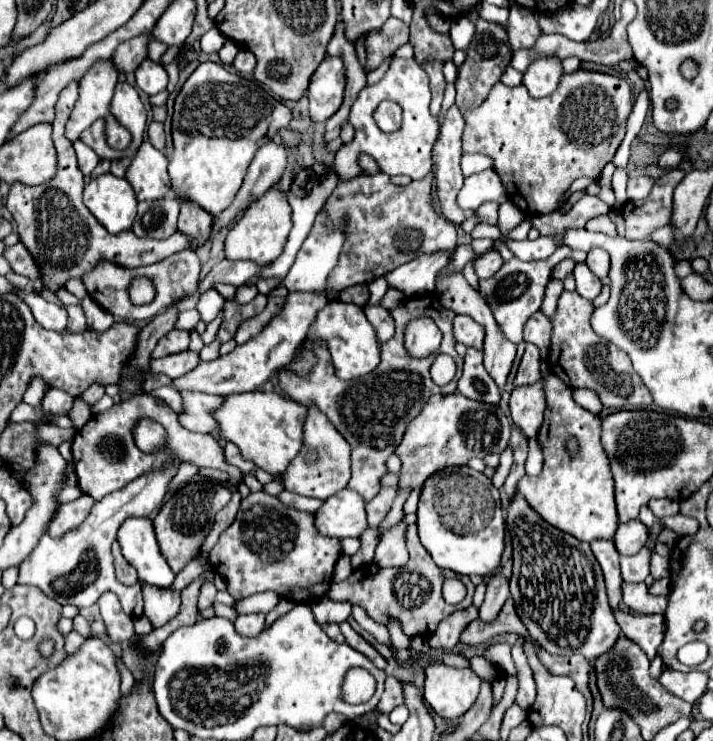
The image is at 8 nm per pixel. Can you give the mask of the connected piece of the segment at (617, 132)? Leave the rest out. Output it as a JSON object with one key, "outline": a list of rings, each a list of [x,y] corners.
{"outline":[[[579,67],[573,73],[561,77],[559,87],[541,99],[529,95],[525,85],[509,87],[503,83],[493,85],[489,97],[481,107],[465,113],[463,131],[463,153],[483,153],[493,159],[493,169],[497,171],[507,197],[529,215],[543,215],[557,209],[561,195],[579,177],[589,177],[597,181],[603,167],[613,159],[617,147],[625,137],[625,121],[633,107],[633,93],[625,79],[617,75],[607,75],[599,71],[589,71]]]}

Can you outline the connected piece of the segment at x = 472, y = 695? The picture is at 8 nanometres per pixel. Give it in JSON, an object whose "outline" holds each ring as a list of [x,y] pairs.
{"outline":[[[431,659],[425,667],[425,701],[443,719],[459,719],[477,699],[479,685],[481,685],[481,679],[473,673],[471,667],[457,669],[435,659]]]}

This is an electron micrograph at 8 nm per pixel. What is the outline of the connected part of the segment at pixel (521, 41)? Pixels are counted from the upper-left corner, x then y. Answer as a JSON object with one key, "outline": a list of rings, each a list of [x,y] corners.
{"outline":[[[513,5],[507,23],[507,33],[509,33],[509,43],[515,51],[533,47],[543,33],[539,27],[539,13],[525,9],[521,5]]]}

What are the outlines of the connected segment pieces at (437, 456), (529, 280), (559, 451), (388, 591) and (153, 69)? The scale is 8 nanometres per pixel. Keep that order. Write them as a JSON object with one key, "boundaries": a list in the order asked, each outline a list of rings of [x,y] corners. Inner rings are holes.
{"boundaries":[[[[449,393],[449,395],[433,395],[421,409],[421,413],[409,421],[403,441],[395,449],[397,457],[401,459],[399,471],[399,491],[415,489],[429,477],[443,467],[465,465],[471,457],[485,457],[489,453],[501,453],[509,443],[511,421],[505,417],[499,405],[487,405],[481,401],[467,399],[465,395]]],[[[560,247],[549,257],[549,259],[543,259],[543,261],[521,261],[521,259],[511,259],[507,261],[499,271],[497,275],[485,279],[485,281],[479,281],[479,293],[485,297],[487,305],[491,307],[493,315],[495,315],[495,321],[499,323],[503,335],[513,341],[515,345],[519,345],[523,341],[523,327],[525,323],[529,321],[529,317],[533,313],[539,311],[539,305],[541,305],[541,299],[543,299],[543,291],[545,291],[545,285],[549,283],[551,279],[551,269],[563,261],[563,259],[575,259],[577,263],[583,263],[587,253],[583,251],[574,251],[569,247]]],[[[547,375],[543,379],[545,391],[545,419],[537,433],[537,441],[543,449],[543,471],[537,477],[523,477],[519,491],[525,495],[527,503],[541,519],[551,527],[573,535],[579,541],[613,539],[619,525],[613,477],[609,471],[609,459],[601,447],[601,419],[573,401],[573,389],[569,389],[557,375]],[[575,435],[581,443],[581,451],[575,457],[565,453],[565,439]]],[[[409,525],[405,531],[405,539],[407,539],[407,549],[409,549],[409,563],[405,567],[377,567],[377,565],[363,565],[359,569],[355,569],[351,573],[351,577],[347,577],[341,583],[331,583],[327,597],[335,599],[335,601],[349,601],[353,605],[361,605],[369,617],[373,617],[377,623],[385,623],[389,617],[397,617],[403,625],[405,635],[431,635],[437,625],[451,615],[457,609],[465,609],[471,605],[473,601],[473,591],[475,585],[469,581],[469,577],[447,571],[447,569],[437,569],[437,565],[433,565],[433,561],[429,561],[429,553],[425,553],[425,549],[421,549],[421,541],[417,541],[417,527]],[[445,577],[455,577],[461,579],[467,587],[467,597],[465,601],[457,603],[457,605],[449,605],[445,603],[443,595],[441,595],[441,583]]],[[[145,59],[135,71],[135,81],[137,81],[137,87],[147,95],[157,95],[167,87],[167,73],[163,65],[151,59]]]]}

